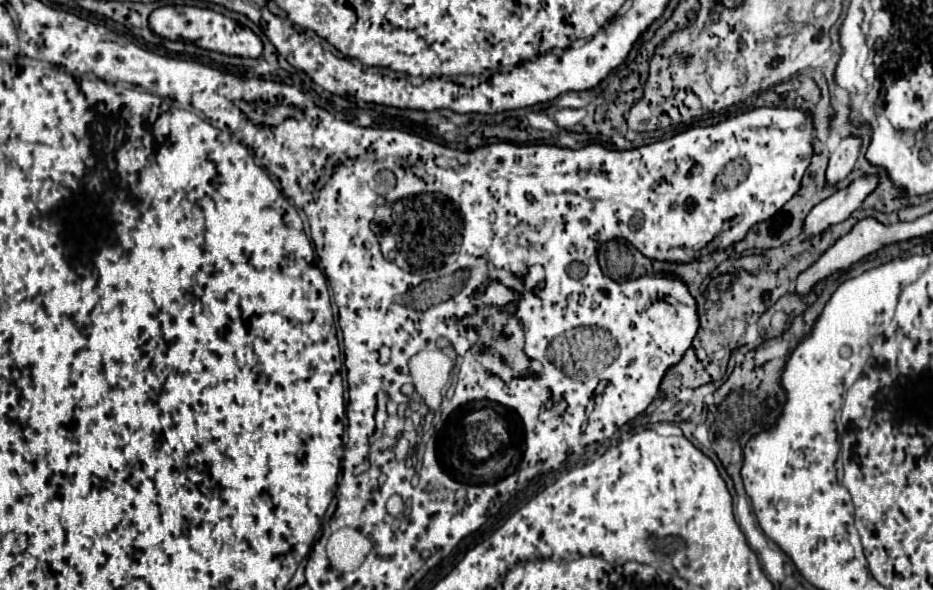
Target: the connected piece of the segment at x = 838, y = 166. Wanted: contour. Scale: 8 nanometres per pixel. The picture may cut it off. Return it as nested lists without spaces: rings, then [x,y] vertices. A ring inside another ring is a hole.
[[[847,137],[847,139],[843,139],[839,143],[837,151],[829,157],[825,183],[837,185],[839,181],[843,181],[851,173],[851,169],[855,167],[857,155],[859,155],[859,147],[861,147],[861,139],[859,137]]]

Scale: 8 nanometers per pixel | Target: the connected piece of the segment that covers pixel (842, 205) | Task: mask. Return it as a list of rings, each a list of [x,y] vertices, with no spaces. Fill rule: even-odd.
[[[867,175],[861,179],[855,179],[847,189],[841,189],[841,191],[833,193],[831,197],[827,197],[825,201],[821,201],[819,205],[815,205],[803,223],[805,239],[811,239],[819,233],[823,233],[825,229],[829,229],[831,225],[845,221],[855,209],[861,207],[861,201],[875,187],[877,187],[877,177]]]

